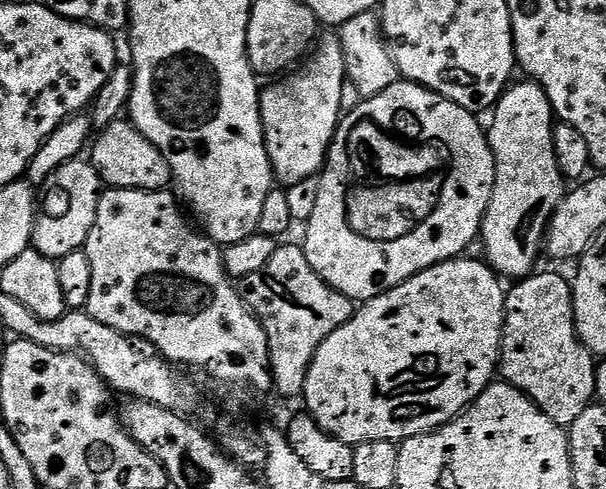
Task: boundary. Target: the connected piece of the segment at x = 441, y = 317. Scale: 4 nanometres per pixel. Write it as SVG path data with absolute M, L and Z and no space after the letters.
M456 258L446 260L443 264L435 264L432 268L426 268L413 278L401 282L396 288L391 288L385 294L356 307L351 320L345 322L345 326L333 330L333 334L329 334L329 338L325 338L325 342L321 342L321 346L309 366L309 374L305 378L302 394L302 399L307 400L306 411L329 435L352 446L369 440L402 442L442 428L444 424L448 424L456 416L467 411L467 407L486 390L488 384L492 383L494 376L491 375L496 375L499 367L499 350L503 347L503 314L507 310L505 284L503 288L502 283L504 284L504 281L500 279L495 269L483 260Z

